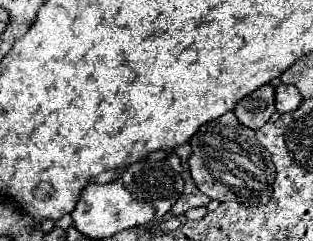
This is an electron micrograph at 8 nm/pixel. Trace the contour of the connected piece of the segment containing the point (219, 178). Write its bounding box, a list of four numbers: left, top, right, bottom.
[189,111,275,205]

